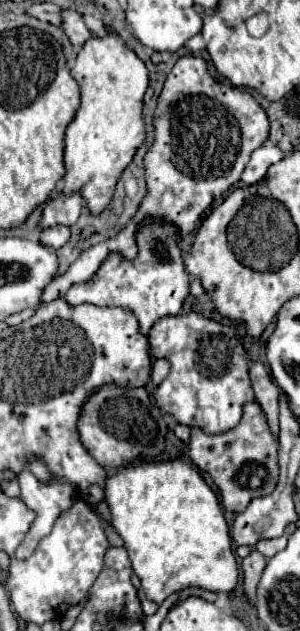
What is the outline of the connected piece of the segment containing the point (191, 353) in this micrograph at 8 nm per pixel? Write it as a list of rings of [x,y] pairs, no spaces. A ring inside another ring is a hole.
[[[188,312],[178,316],[166,316],[160,318],[150,334],[150,356],[152,358],[166,358],[172,364],[170,374],[160,382],[160,386],[154,390],[156,404],[174,416],[176,422],[186,424],[190,428],[202,428],[206,434],[220,434],[230,428],[234,428],[242,418],[242,406],[250,400],[254,400],[250,380],[248,380],[248,366],[250,360],[246,358],[246,350],[236,338],[234,326],[222,326],[210,318],[204,318],[202,314]]]

